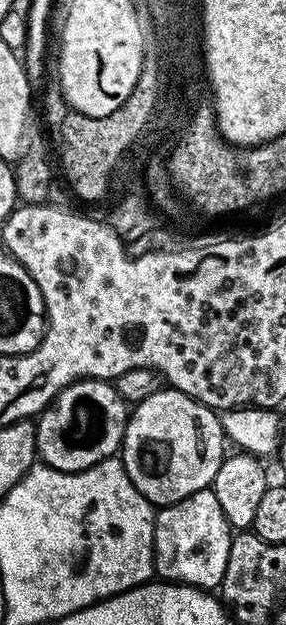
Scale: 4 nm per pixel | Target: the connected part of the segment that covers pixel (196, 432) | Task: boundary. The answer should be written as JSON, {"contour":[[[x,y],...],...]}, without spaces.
{"contour":[[[170,387],[134,402],[121,446],[121,460],[133,487],[156,507],[172,505],[214,486],[225,456],[220,414]]]}

